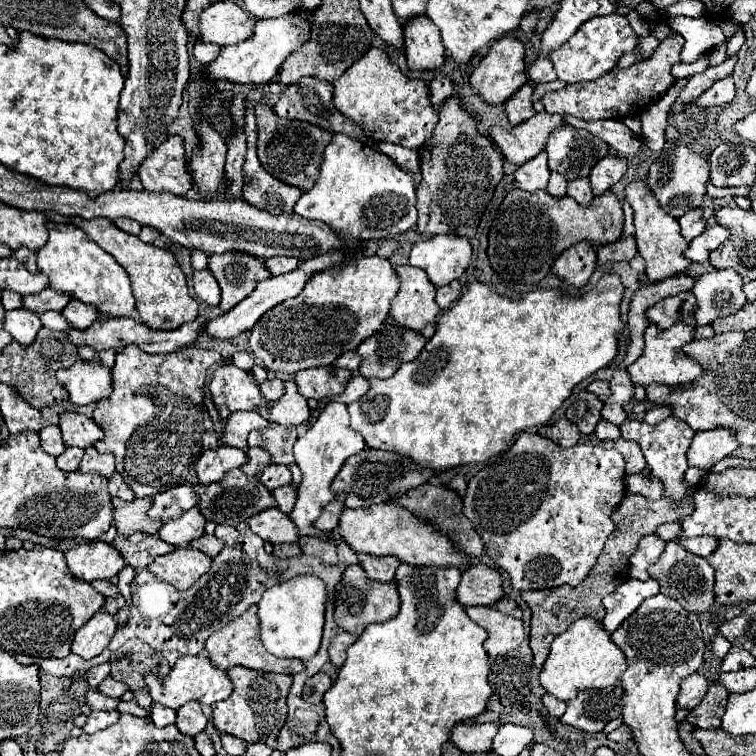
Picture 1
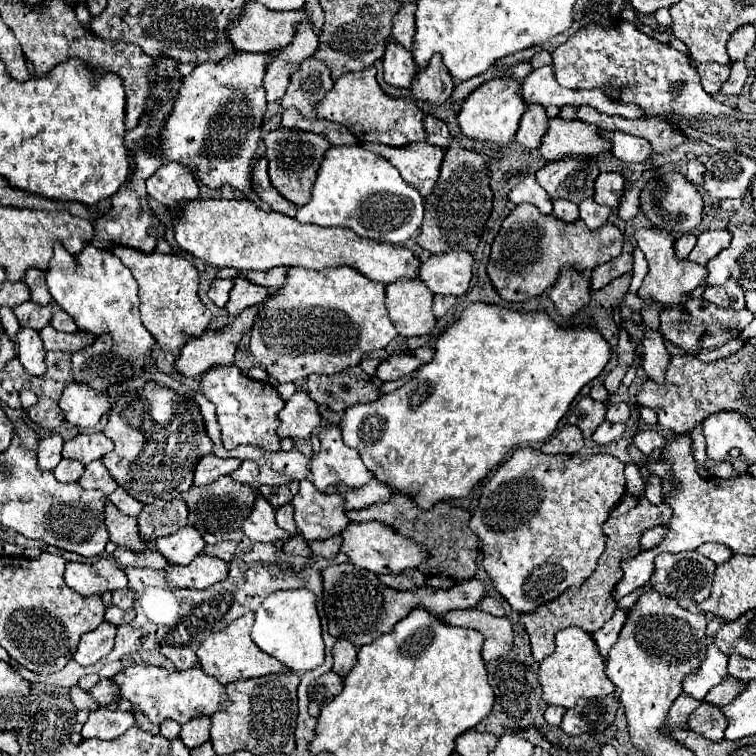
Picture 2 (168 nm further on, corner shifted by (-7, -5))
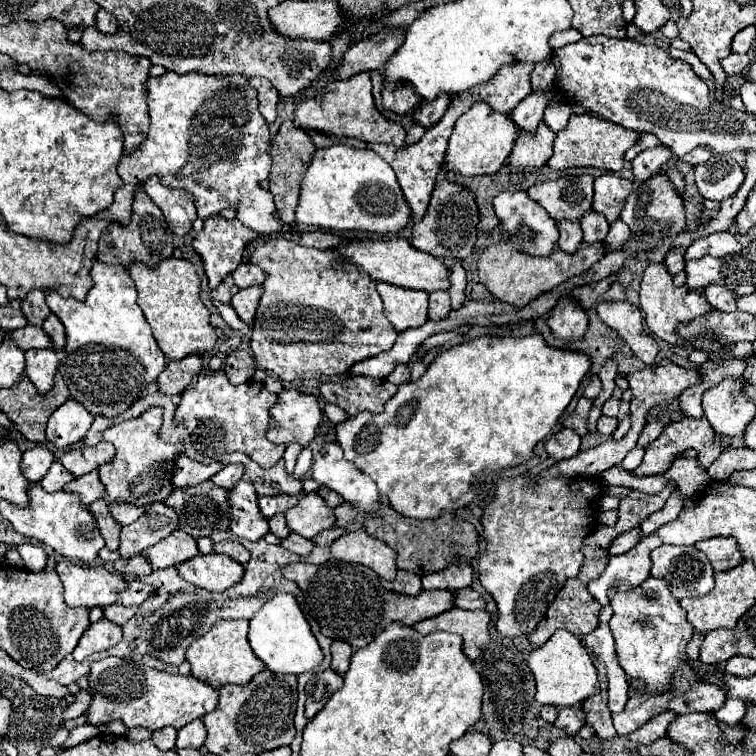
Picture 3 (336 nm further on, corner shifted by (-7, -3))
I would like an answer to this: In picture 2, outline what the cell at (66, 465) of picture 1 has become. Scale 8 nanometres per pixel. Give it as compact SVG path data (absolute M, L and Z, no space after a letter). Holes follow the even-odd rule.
M63 458L57 464L57 468L53 470L53 474L59 482L77 482L81 478L83 470L85 470L85 466L81 462L75 462L71 458Z

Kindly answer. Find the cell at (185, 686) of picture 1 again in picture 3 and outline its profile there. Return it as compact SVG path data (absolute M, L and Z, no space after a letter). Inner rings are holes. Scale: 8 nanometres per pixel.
M103 658L99 662L93 662L89 668L89 688L91 704L85 712L89 724L93 726L105 726L113 720L123 722L127 728L143 726L159 730L163 726L183 728L185 724L203 718L205 714L213 712L217 708L217 690L201 684L197 678L189 676L171 676L167 672L153 670L149 666L141 666L133 660L125 658Z

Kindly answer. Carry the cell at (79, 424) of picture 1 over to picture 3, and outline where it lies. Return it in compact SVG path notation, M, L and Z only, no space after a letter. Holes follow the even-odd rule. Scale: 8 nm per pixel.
M99 442L97 446L77 446L59 456L59 462L75 476L83 476L87 472L97 470L101 464L109 464L115 458L115 448L109 442Z

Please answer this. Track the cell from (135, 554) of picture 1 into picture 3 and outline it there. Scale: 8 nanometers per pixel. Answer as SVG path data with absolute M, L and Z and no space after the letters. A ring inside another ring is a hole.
M141 554L135 556L135 558L127 558L127 560L119 558L119 560L113 564L113 568L115 568L119 574L123 574L123 576L145 576L145 574L151 574L151 572L153 572L149 560L147 560L145 556L141 556Z

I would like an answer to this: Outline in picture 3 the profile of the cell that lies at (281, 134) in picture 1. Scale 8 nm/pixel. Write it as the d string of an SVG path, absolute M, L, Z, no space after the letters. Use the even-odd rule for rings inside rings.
M283 122L279 132L271 138L271 158L273 158L273 166L271 166L271 194L275 198L275 206L279 212L279 218L287 224L295 222L295 208L297 208L297 198L299 198L299 184L303 178L303 172L309 168L309 162L313 158L315 146L311 142L311 138L307 136L305 130L299 130L293 126L293 122Z

